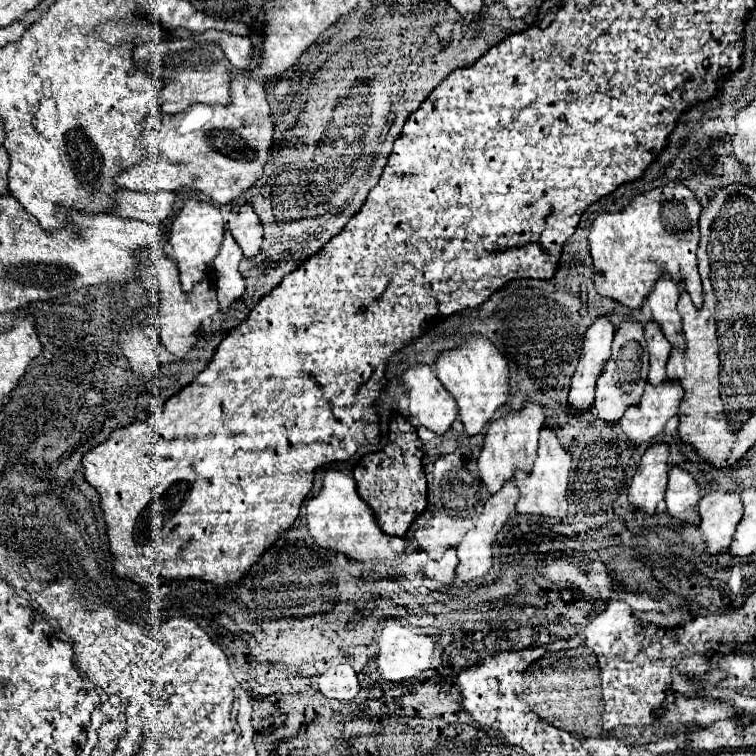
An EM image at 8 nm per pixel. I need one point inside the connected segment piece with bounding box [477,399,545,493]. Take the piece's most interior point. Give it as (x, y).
(511, 443)

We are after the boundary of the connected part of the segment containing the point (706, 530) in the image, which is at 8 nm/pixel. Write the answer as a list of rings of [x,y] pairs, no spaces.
[[[711,491],[699,501],[697,511],[701,515],[701,531],[707,551],[717,555],[727,549],[743,515],[741,495],[735,491]]]

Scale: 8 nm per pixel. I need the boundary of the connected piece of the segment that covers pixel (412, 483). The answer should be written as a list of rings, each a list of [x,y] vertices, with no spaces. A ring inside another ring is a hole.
[[[395,413],[395,421],[389,421],[387,443],[379,453],[369,453],[353,469],[357,491],[361,499],[373,509],[379,527],[387,535],[403,537],[411,521],[427,507],[427,479],[423,471],[423,443],[417,437],[417,429],[403,415]]]

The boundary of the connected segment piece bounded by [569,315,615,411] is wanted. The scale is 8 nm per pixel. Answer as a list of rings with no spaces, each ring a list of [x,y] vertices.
[[[607,315],[597,317],[587,329],[579,363],[571,377],[569,405],[573,407],[573,411],[585,411],[593,405],[597,377],[601,373],[603,361],[607,361],[607,357],[611,355],[613,333],[615,333],[615,327]]]

